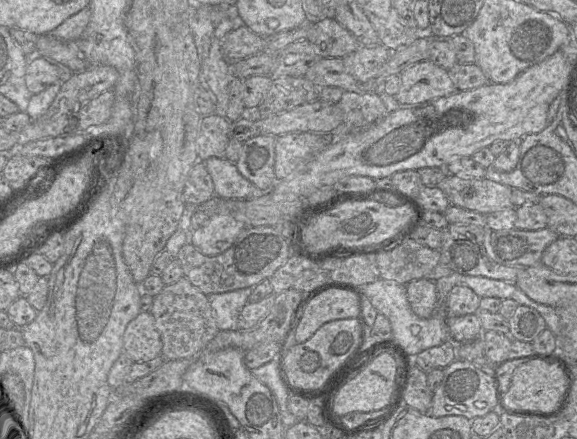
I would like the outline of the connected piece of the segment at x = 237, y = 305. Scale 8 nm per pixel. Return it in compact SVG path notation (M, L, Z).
M253 287L216 293L208 296L219 330L236 330L237 319L248 303Z

